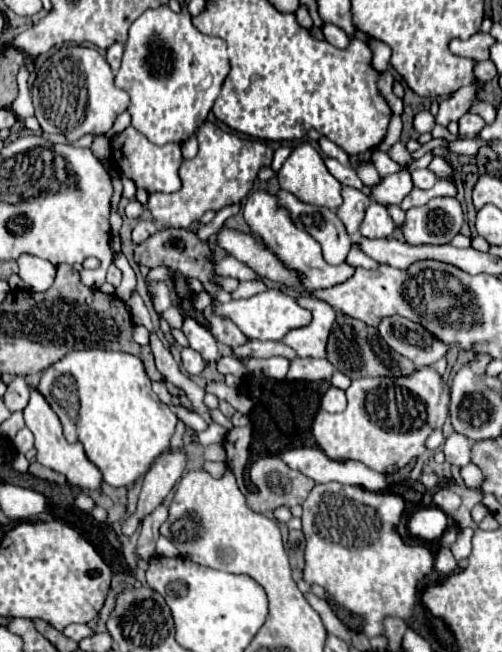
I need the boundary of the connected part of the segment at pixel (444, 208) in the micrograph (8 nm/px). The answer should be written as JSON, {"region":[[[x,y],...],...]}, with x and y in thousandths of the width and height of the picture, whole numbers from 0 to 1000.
{"region":[[[861,304],[833,322],[813,322],[801,347],[813,374],[892,374],[924,344],[908,304]]]}

